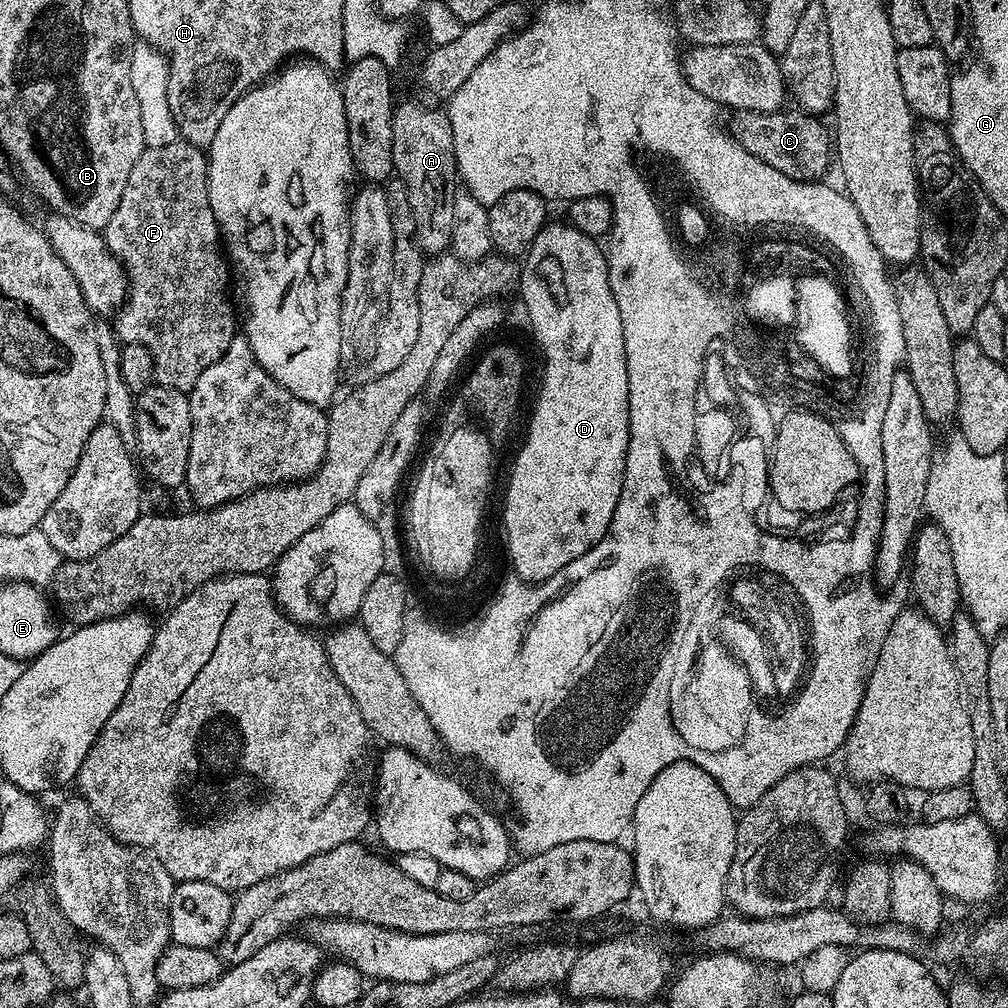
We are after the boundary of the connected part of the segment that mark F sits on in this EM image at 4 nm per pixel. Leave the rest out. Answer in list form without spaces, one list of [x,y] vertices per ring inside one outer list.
[[[177,138],[166,146],[145,147],[143,154],[134,162],[134,170],[130,170],[130,179],[126,181],[126,190],[122,190],[122,198],[118,202],[118,210],[110,214],[110,222],[102,230],[106,246],[120,259],[124,272],[128,276],[128,295],[122,307],[115,313],[114,331],[121,345],[141,344],[150,350],[150,358],[154,358],[155,383],[163,388],[173,388],[179,392],[191,392],[194,382],[198,382],[202,370],[214,366],[222,354],[226,354],[226,346],[238,335],[238,316],[232,313],[232,304],[228,301],[230,292],[230,268],[226,263],[226,253],[222,247],[220,228],[214,218],[214,210],[210,210],[210,194],[208,193],[208,157],[205,149],[191,144],[189,140]]]

